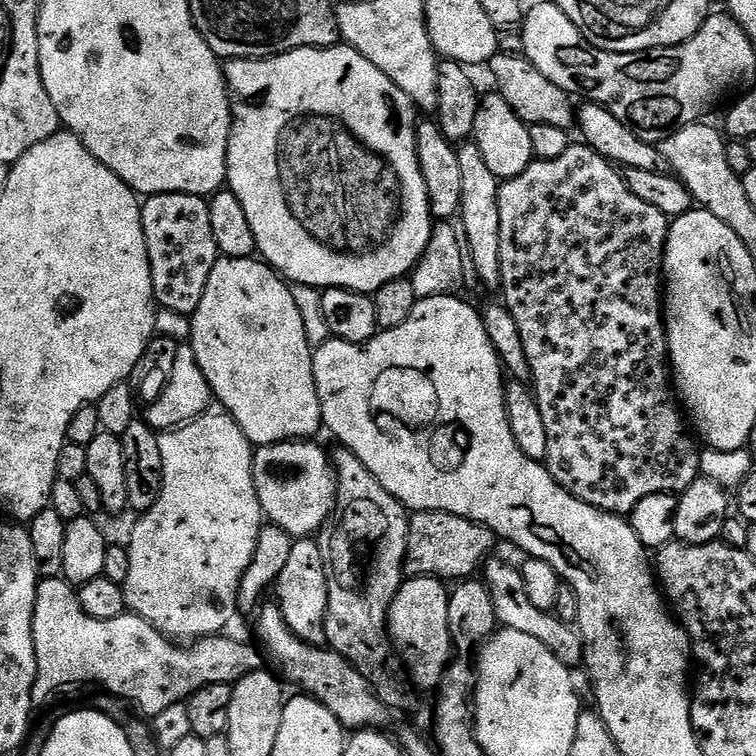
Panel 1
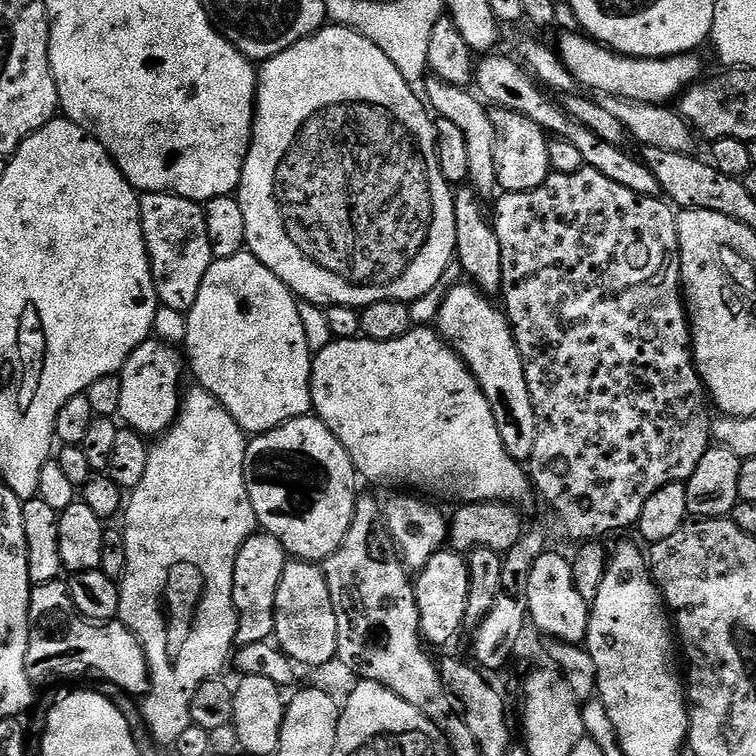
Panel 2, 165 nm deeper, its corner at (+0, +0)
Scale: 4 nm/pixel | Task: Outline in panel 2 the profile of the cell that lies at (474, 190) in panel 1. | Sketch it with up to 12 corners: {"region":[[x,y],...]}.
{"region":[[435,78],[424,86],[431,111],[462,130],[467,183],[495,197],[494,126],[479,95]]}

